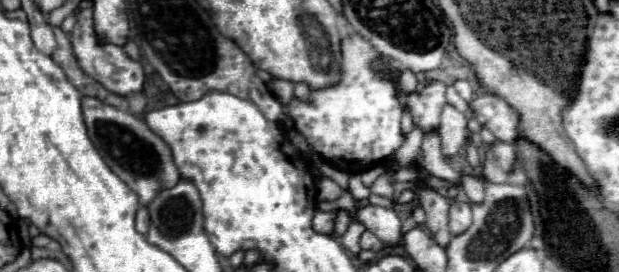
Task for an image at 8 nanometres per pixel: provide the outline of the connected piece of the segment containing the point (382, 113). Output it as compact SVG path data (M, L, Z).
M354 34L346 36L342 40L340 84L312 92L310 102L294 98L286 106L296 130L310 140L314 150L332 166L348 172L358 172L374 162L380 162L404 144L404 136L400 134L402 108L396 100L396 88L390 80L370 68L376 58L380 58L380 52L366 42L366 38Z

